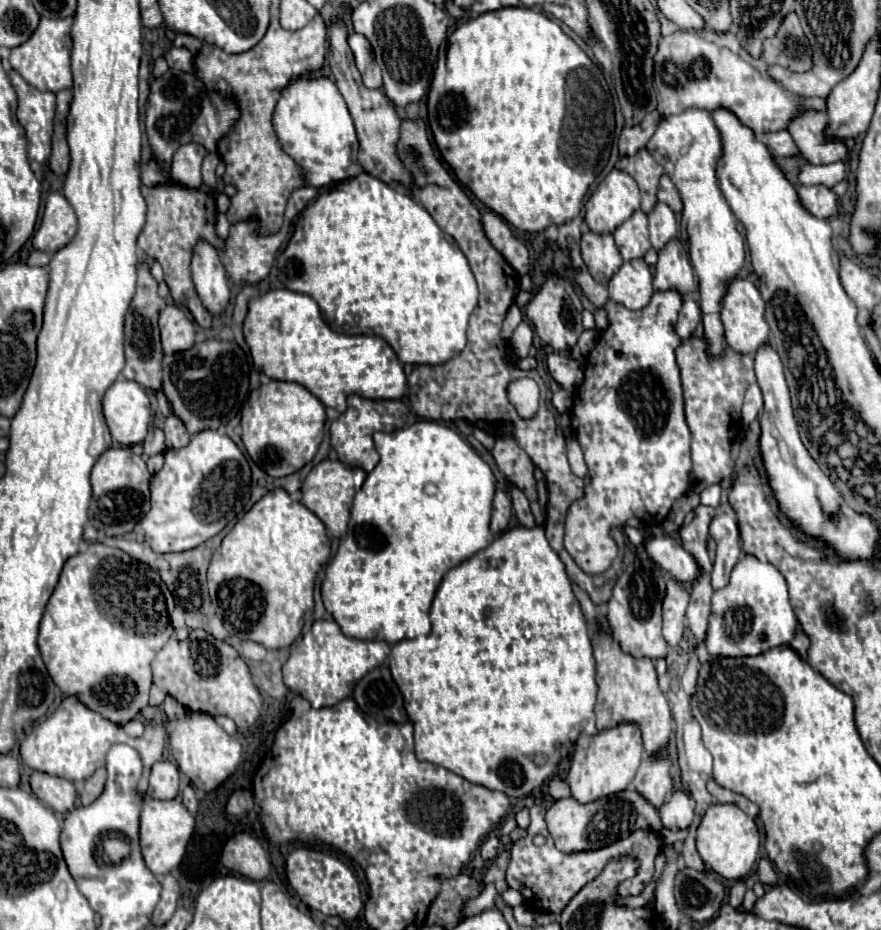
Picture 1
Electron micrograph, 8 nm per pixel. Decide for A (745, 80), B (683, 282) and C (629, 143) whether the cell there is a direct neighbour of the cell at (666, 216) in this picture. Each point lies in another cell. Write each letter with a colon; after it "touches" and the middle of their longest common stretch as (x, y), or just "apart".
A: apart
B: touches (667, 243)
C: apart

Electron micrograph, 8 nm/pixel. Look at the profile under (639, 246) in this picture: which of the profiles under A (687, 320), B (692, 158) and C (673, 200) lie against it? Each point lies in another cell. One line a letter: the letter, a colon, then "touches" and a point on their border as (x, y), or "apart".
A: apart
B: apart
C: apart

